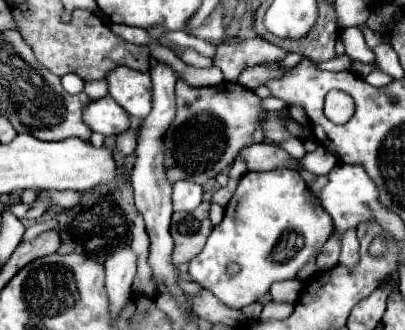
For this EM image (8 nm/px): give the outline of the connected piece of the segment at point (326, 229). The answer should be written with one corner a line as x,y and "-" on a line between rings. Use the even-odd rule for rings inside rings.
298,171
246,173
226,205
222,223
212,229
204,251
190,261
188,271
196,283
210,289
224,305
242,309
266,295
274,281
312,277
316,273
314,259
332,229
332,219
320,209
-
228,263
238,263
240,273
228,277

